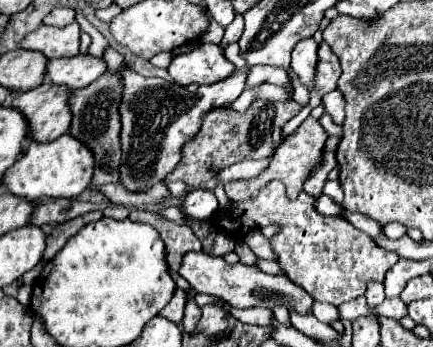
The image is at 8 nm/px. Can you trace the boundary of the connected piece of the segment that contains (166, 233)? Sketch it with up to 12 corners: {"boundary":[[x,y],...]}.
{"boundary":[[131,209],[133,221],[153,225],[165,243],[171,277],[201,242],[189,227],[159,213]]}

